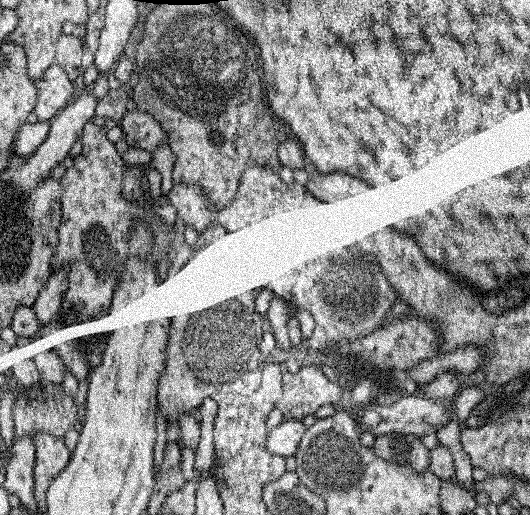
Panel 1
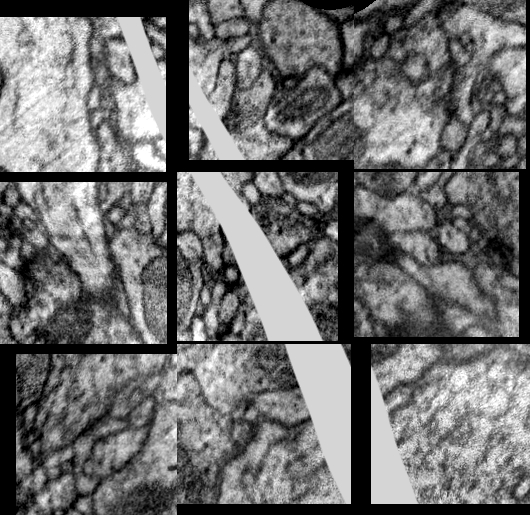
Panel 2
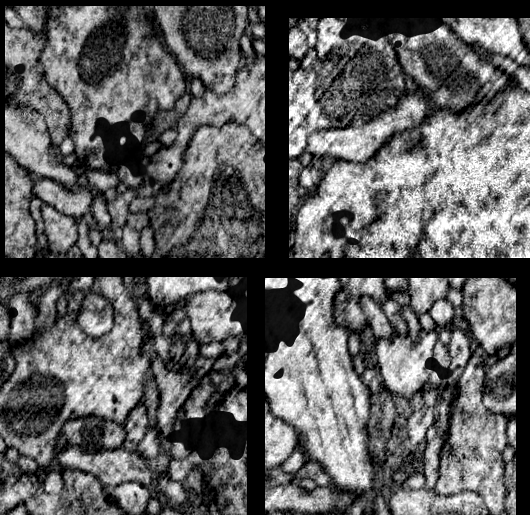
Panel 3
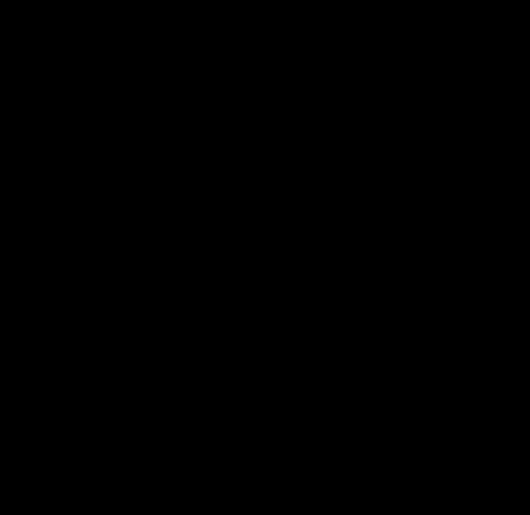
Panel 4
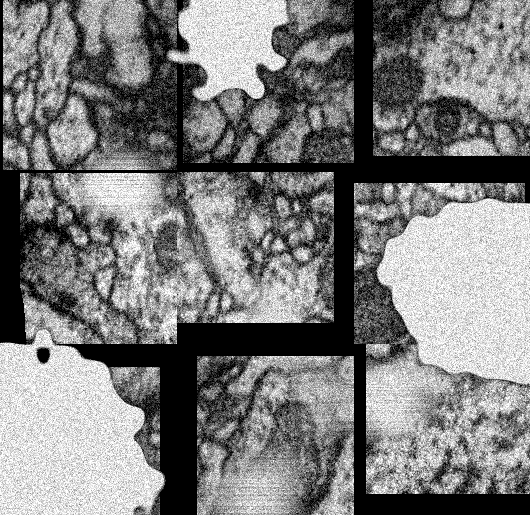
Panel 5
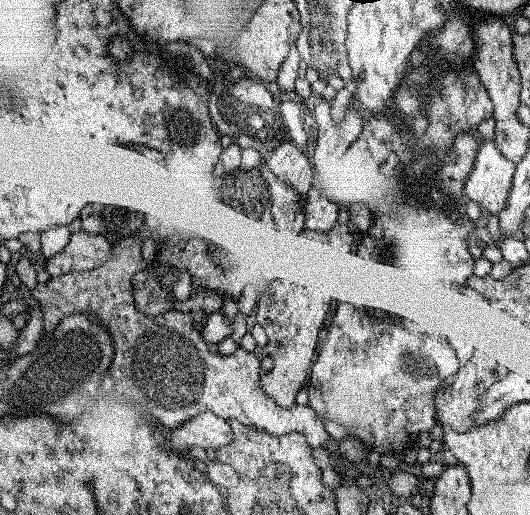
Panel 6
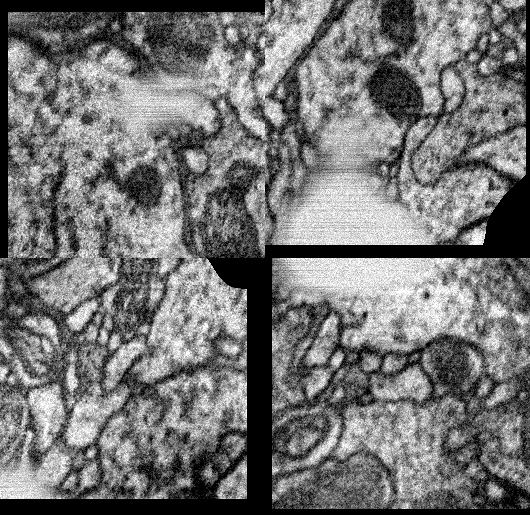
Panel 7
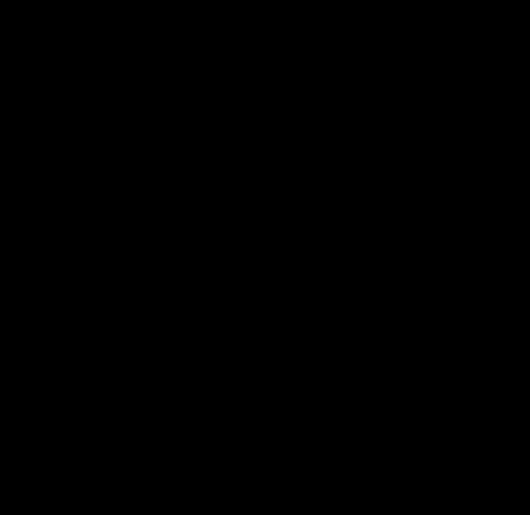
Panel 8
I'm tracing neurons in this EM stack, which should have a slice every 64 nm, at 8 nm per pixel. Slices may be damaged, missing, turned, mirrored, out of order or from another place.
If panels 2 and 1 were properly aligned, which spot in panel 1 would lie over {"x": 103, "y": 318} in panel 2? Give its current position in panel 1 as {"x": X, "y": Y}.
{"x": 135, "y": 274}

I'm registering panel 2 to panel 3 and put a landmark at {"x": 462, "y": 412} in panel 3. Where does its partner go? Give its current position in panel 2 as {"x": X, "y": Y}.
{"x": 241, "y": 134}

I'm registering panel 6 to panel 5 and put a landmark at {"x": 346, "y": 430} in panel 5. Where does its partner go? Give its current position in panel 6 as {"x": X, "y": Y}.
{"x": 220, "y": 488}

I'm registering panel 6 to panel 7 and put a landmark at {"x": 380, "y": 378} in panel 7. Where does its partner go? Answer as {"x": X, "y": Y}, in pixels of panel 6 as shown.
{"x": 49, "y": 258}

